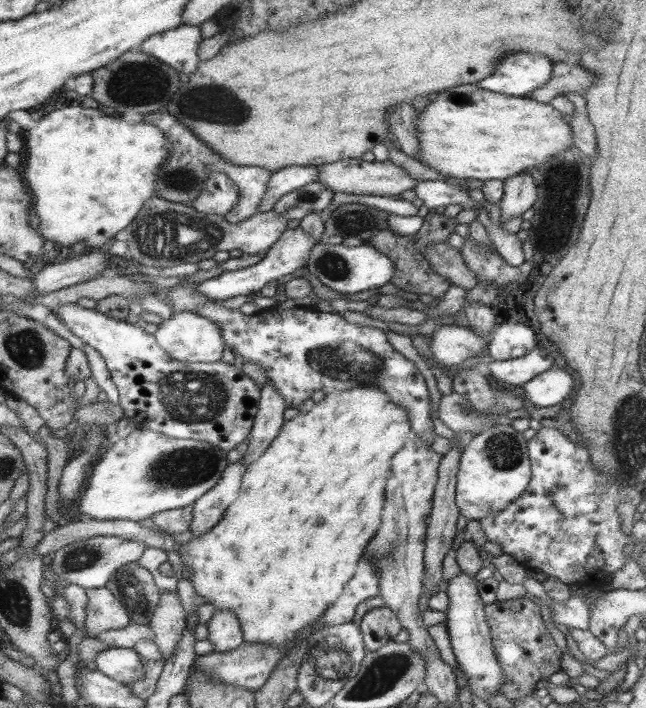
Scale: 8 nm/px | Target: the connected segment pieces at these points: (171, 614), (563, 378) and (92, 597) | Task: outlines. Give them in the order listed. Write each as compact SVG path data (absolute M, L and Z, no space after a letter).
M161 590L159 606L152 612L147 626L151 630L152 642L157 646L162 661L167 661L176 651L177 642L180 642L187 627L177 592Z
M561 368L545 370L540 375L521 385L518 389L525 404L533 404L537 408L547 408L559 404L573 388L573 378Z
M107 587L86 589L85 592L88 596L85 627L91 637L127 626L130 619L125 606Z

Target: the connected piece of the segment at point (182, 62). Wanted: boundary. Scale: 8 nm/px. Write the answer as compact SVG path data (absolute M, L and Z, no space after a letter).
M183 22L179 27L151 35L139 49L143 54L161 60L175 72L179 71L189 76L198 67L200 60L197 49L201 40L199 27Z

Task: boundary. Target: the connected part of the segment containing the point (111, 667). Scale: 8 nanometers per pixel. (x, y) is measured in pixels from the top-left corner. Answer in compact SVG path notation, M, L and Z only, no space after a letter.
M111 647L97 656L96 670L126 686L142 676L142 662L132 649Z

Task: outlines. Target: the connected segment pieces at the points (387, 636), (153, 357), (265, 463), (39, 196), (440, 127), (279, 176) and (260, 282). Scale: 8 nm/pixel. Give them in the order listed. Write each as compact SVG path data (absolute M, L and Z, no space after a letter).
M389 607L369 610L359 622L359 631L366 651L377 651L388 644L402 628Z
M77 303L62 304L53 310L69 331L101 354L118 390L118 404L124 412L124 418L132 420L136 429L151 429L174 439L199 440L213 444L223 452L248 438L257 412L260 388L233 364L222 360L209 363L177 362L157 344L153 334L143 330L141 324L115 320L100 314L95 308L82 308Z
M353 388L349 391L337 392L335 395L326 394L323 400L314 403L309 412L305 414L298 413L292 420L287 420L279 429L277 436L271 441L265 452L257 458L251 466L248 466L246 473L243 473L241 479L241 487L237 498L229 504L223 513L221 520L217 521L215 527L206 533L200 534L187 540L187 543L177 543L172 535L159 535L148 527L139 525L133 520L93 520L87 519L80 521L76 519L73 522L67 522L63 526L56 526L49 533L43 536L43 540L37 544L35 551L43 556L53 555L61 548L74 542L89 540L95 537L117 537L123 540L137 540L141 544L145 544L145 548L159 548L159 550L173 550L182 559L183 563L189 564L191 575L189 581L194 591L201 598L205 598L207 604L211 604L215 611L230 611L235 613L236 620L240 622L240 629L243 632L244 643L269 645L280 649L281 651L289 651L294 642L283 642L283 640L295 639L296 635L302 630L313 625L315 620L319 620L322 615L327 612L329 604L335 602L344 587L347 586L348 580L355 574L356 564L365 548L365 544L371 540L371 536L375 534L375 530L379 526L379 514L381 514L381 504L383 504L383 484L385 480L389 480L389 466L392 466L392 460L396 456L397 451L409 442L412 436L411 424L408 420L409 412L405 412L403 405L394 403L392 397L387 392L381 392L379 388Z
M67 106L42 117L37 127L28 132L23 150L25 165L21 170L32 192L32 212L39 219L41 236L55 242L56 247L87 242L93 249L108 244L136 219L140 209L155 195L156 172L167 160L168 148L172 148L168 137L156 125L127 115L113 117L95 106Z
M475 83L445 88L434 95L433 101L417 112L416 140L419 141L417 162L441 175L453 179L477 181L505 181L513 176L540 167L553 155L571 148L571 128L568 117L557 112L550 103L543 104L525 97L512 97L503 93L489 92Z
M291 166L274 171L271 174L271 180L268 181L267 191L265 191L257 211L272 211L273 204L283 194L288 194L311 182L316 182L317 174L318 168L315 166Z
M299 227L285 230L284 234L281 234L280 238L273 243L273 246L265 251L265 256L259 262L233 272L221 272L217 277L197 283L194 290L197 294L201 294L203 298L211 298L211 300L224 300L233 296L253 295L269 281L277 281L280 277L293 273L297 268L305 268L311 247L320 241L311 238L309 234L305 234Z

